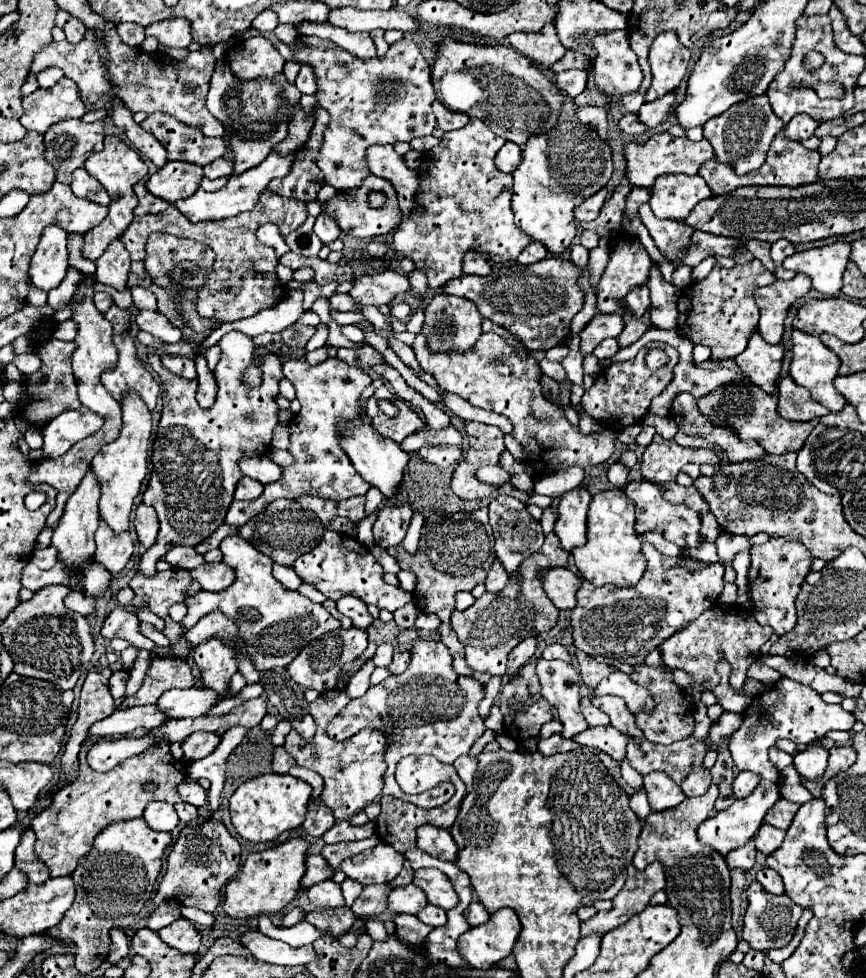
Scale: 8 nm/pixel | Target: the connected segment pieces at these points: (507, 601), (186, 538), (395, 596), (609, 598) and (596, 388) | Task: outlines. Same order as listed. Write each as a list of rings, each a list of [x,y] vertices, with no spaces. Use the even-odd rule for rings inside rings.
[[[549,533],[545,537],[543,549],[527,557],[517,569],[517,573],[509,575],[509,583],[503,587],[501,593],[483,593],[483,597],[475,599],[475,603],[469,609],[453,611],[451,627],[457,633],[459,641],[465,645],[465,657],[471,669],[503,677],[507,669],[507,655],[513,647],[517,647],[523,639],[547,633],[557,625],[559,609],[543,591],[541,571],[567,565],[569,565],[569,553],[561,551],[557,535]]]
[[[231,331],[227,335],[223,335],[217,343],[221,347],[221,357],[219,363],[215,367],[215,379],[219,385],[219,393],[217,393],[217,401],[211,409],[203,409],[199,407],[196,399],[197,379],[187,380],[169,373],[163,365],[157,353],[149,353],[145,363],[159,375],[161,379],[161,391],[163,391],[163,413],[161,413],[161,421],[159,421],[159,429],[157,429],[157,439],[153,443],[153,475],[151,481],[147,485],[147,491],[143,493],[143,503],[151,505],[161,521],[161,529],[159,529],[159,537],[157,543],[141,557],[141,567],[139,571],[143,575],[153,575],[155,573],[155,563],[165,557],[165,549],[173,547],[173,545],[199,545],[203,539],[207,539],[223,521],[227,515],[227,509],[233,501],[233,493],[235,493],[235,485],[241,479],[241,469],[237,465],[237,461],[241,457],[257,457],[257,455],[265,455],[269,451],[269,443],[271,443],[271,433],[277,425],[277,403],[275,397],[279,393],[279,381],[283,379],[283,369],[281,369],[281,359],[277,355],[265,355],[259,363],[261,363],[261,371],[263,371],[263,383],[257,389],[249,389],[247,385],[241,385],[241,373],[255,361],[255,349],[253,349],[253,341],[251,337],[239,333],[239,331]]]
[[[327,531],[323,535],[323,541],[311,553],[295,561],[293,569],[303,581],[315,585],[327,599],[333,599],[333,601],[337,601],[345,593],[357,593],[357,597],[361,597],[367,605],[373,603],[379,609],[387,609],[393,613],[395,609],[403,607],[407,601],[413,599],[401,587],[393,587],[385,583],[383,567],[375,561],[375,557],[369,553],[365,545],[361,545],[353,537],[347,537],[335,531]]]
[[[642,541],[642,553],[647,559],[647,571],[637,587],[595,587],[581,579],[577,607],[571,615],[573,643],[595,661],[629,665],[645,661],[651,649],[709,609],[723,591],[725,567],[721,563],[703,563],[685,555],[665,557],[646,541]]]
[[[649,343],[633,359],[629,359],[625,363],[615,363],[615,365],[603,369],[597,375],[595,383],[585,391],[585,395],[581,399],[585,413],[591,415],[593,419],[597,419],[603,427],[613,429],[613,431],[639,423],[647,415],[651,399],[657,397],[673,381],[673,367],[677,365],[677,361],[679,361],[677,349],[669,347],[667,343]],[[653,347],[661,347],[669,355],[669,365],[665,365],[663,369],[657,369],[657,371],[651,371],[645,367],[645,355]]]

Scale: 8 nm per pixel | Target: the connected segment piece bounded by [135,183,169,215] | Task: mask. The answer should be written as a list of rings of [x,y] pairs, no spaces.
[[[143,183],[135,185],[135,195],[139,199],[139,205],[135,207],[135,215],[149,215],[149,213],[161,213],[165,207],[169,207],[167,201],[151,195]]]

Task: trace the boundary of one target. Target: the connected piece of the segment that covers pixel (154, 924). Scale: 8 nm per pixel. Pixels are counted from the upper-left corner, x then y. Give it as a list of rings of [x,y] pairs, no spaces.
[[[165,901],[161,903],[147,919],[147,927],[153,931],[159,931],[161,927],[171,925],[173,921],[177,921],[181,917],[181,905],[175,901]]]

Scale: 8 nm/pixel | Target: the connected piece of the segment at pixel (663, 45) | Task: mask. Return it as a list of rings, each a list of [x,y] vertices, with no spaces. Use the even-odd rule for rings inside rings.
[[[665,31],[655,37],[649,49],[649,65],[651,65],[651,87],[645,93],[645,101],[655,101],[675,87],[679,87],[681,79],[687,73],[687,65],[691,59],[691,51],[681,45],[677,33]]]

